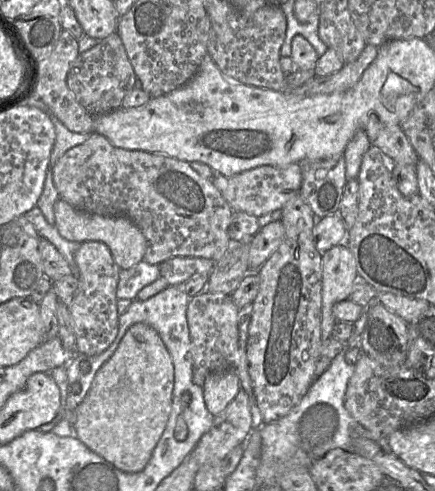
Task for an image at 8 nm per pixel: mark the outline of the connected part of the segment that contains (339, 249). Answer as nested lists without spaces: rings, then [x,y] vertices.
[[[339,244],[325,251],[322,256],[322,307],[321,307],[321,339],[328,340],[332,336],[332,330],[337,320],[335,319],[332,308],[343,300],[347,300],[352,292],[352,288],[358,274],[353,255],[345,244]]]

